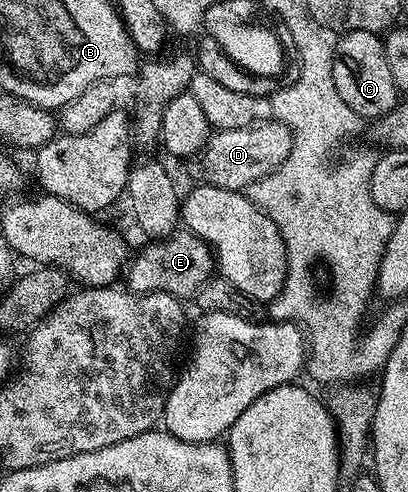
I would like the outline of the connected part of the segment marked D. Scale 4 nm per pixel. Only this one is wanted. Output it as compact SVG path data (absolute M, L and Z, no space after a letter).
M263 119L252 125L211 132L193 164L199 182L224 187L228 191L246 191L252 183L276 172L291 151L292 135L286 124L277 119Z

